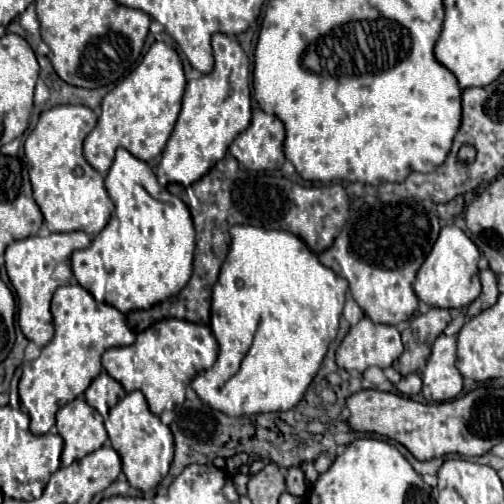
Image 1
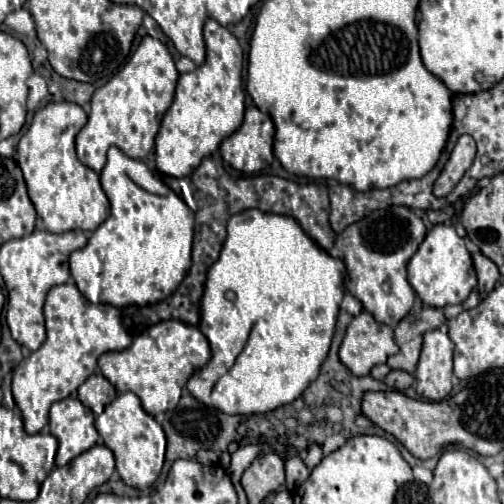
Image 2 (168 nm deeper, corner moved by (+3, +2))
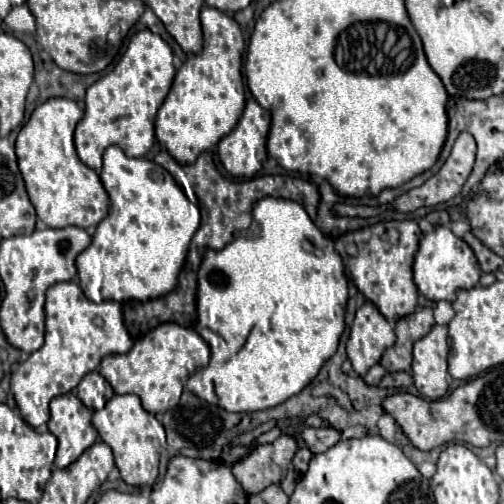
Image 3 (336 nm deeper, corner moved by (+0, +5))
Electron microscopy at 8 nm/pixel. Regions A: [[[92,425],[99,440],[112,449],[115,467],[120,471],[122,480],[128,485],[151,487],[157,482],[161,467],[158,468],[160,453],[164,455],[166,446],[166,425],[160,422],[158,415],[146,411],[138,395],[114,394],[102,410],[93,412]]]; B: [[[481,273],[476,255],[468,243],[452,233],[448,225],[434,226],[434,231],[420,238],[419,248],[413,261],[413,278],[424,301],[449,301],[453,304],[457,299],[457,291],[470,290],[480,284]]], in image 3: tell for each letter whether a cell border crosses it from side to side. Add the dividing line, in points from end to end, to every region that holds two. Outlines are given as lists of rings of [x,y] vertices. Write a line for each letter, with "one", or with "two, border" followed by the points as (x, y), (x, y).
A: one
B: one

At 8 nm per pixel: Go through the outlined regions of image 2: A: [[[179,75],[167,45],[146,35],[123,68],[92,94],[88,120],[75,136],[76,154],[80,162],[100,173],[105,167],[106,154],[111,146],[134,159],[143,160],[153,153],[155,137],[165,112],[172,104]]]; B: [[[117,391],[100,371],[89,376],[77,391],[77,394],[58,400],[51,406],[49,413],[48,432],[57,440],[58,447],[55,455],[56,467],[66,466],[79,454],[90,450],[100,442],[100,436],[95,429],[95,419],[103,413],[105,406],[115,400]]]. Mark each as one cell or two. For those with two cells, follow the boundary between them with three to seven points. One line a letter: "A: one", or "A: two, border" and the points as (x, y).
A: one
B: two, border (77, 394), (78, 399), (95, 417)

